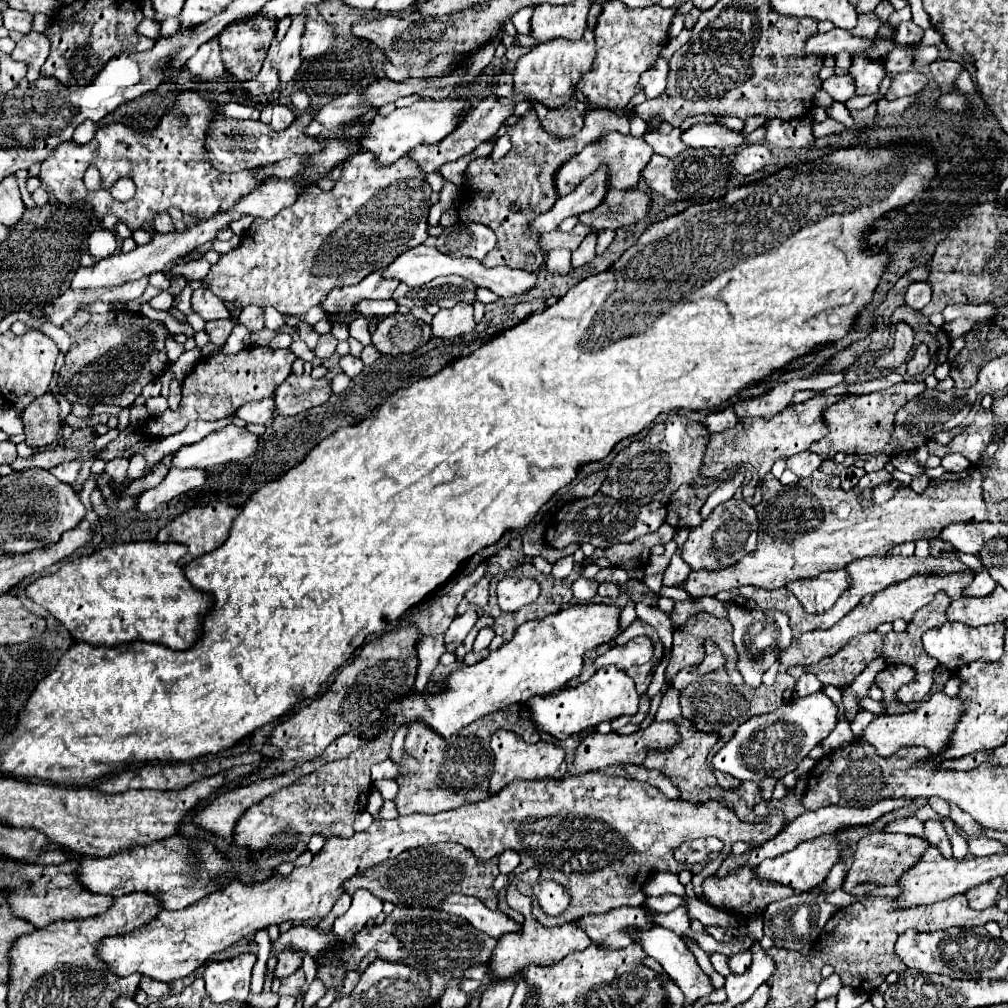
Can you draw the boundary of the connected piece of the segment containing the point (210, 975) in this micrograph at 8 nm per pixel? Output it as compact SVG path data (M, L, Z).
M238 954L230 960L214 960L204 970L206 992L212 1002L246 1002L250 992L250 974L256 962L254 954Z

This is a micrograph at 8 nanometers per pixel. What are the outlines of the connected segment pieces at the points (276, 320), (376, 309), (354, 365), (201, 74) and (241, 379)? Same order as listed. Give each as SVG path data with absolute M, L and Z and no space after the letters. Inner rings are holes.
M264 308L264 325L268 330L280 330L282 326L284 326L285 320L284 316L278 312L278 310L274 310L274 308ZM280 324L280 326L278 326Z
M393 299L388 300L363 300L358 304L357 311L364 316L388 316L398 310L398 304Z
M346 354L346 356L340 358L340 368L342 368L350 378L354 378L356 374L362 372L364 364L362 364L360 358L356 358L356 356L352 356L352 354Z
M214 36L212 40L204 42L198 52L186 62L186 68L202 82L216 80L224 74L224 64L220 58L220 44L218 38Z
M248 346L234 356L202 358L182 382L182 402L178 410L166 410L158 422L146 422L140 430L148 436L170 436L184 430L194 420L222 420L238 410L238 406L262 398L270 398L274 390L290 376L296 356L292 350L272 350L268 346Z

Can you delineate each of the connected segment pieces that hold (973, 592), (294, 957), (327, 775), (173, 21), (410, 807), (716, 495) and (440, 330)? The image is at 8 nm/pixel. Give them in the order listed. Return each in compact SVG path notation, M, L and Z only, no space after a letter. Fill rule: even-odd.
M984 568L982 572L978 572L974 576L972 584L962 590L962 596L984 596L984 594L990 594L994 590L994 586L996 586L996 582L992 580L990 572Z
M286 948L286 950L278 952L278 964L276 964L274 976L276 978L286 978L292 972L296 972L300 966L302 966L302 954L298 950Z
M386 730L348 758L332 762L320 772L302 776L292 786L286 786L286 790L248 808L236 824L234 842L248 846L262 870L274 870L282 862L294 862L306 850L312 834L322 834L324 838L354 834L354 818L366 810L368 788L372 790L374 786L370 768L388 758L392 736L394 734ZM330 766L336 770L330 770Z
M178 17L169 18L162 22L160 28L160 38L166 38L175 34L179 29L179 25L180 22Z
M512 704L506 710L500 712L492 712L486 714L478 720L474 720L474 724L466 726L464 730L460 730L458 734L454 734L454 738L446 740L442 738L438 732L430 730L430 726L426 726L424 722L416 720L406 736L406 752L414 758L418 758L420 762L420 770L408 772L408 770L400 770L400 778L396 778L396 782L400 784L400 792L396 796L396 806L400 814L414 814L414 812L424 812L424 814L438 814L444 810L454 810L466 802L478 802L490 796L488 790L488 782L490 782L490 774L494 770L494 754L490 750L490 736L498 730L498 728L508 728L516 734L522 734L524 738L536 742L540 738L538 730L532 726L530 722L530 714L528 708L522 704Z
M739 471L732 479L723 482L712 494L710 498L706 500L706 504L701 509L701 518L705 520L712 510L718 506L718 504L724 503L733 498L736 490L743 485L744 472Z
M458 302L450 310L440 310L430 326L432 326L432 334L438 338L454 338L472 332L476 326L474 308L468 302Z

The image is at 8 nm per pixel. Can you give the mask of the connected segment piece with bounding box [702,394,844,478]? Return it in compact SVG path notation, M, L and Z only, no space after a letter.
M818 394L802 404L788 404L782 412L778 412L770 420L768 418L742 418L738 420L738 426L712 434L710 444L706 448L706 456L704 456L702 476L716 478L716 472L720 470L750 462L758 470L760 478L764 478L770 472L776 458L780 456L788 458L792 454L804 452L810 448L810 442L818 442L828 434L828 426L824 422L824 410L842 398L844 396Z

